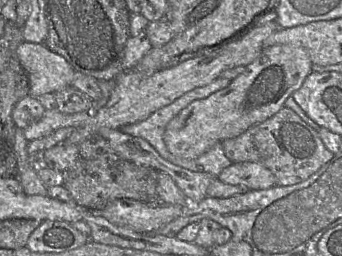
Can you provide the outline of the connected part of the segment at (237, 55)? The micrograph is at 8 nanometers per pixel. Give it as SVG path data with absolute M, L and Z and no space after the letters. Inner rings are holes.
M276 21L261 26L254 25L240 39L151 75L141 73L134 68L123 71L114 79L114 88L106 105L91 117L88 124L75 127L64 142L80 144L90 136L99 135L101 128L119 129L125 125L144 121L152 113L171 104L185 93L211 83L219 77L222 71L236 66L249 65L262 53L264 40L278 29L280 27Z

